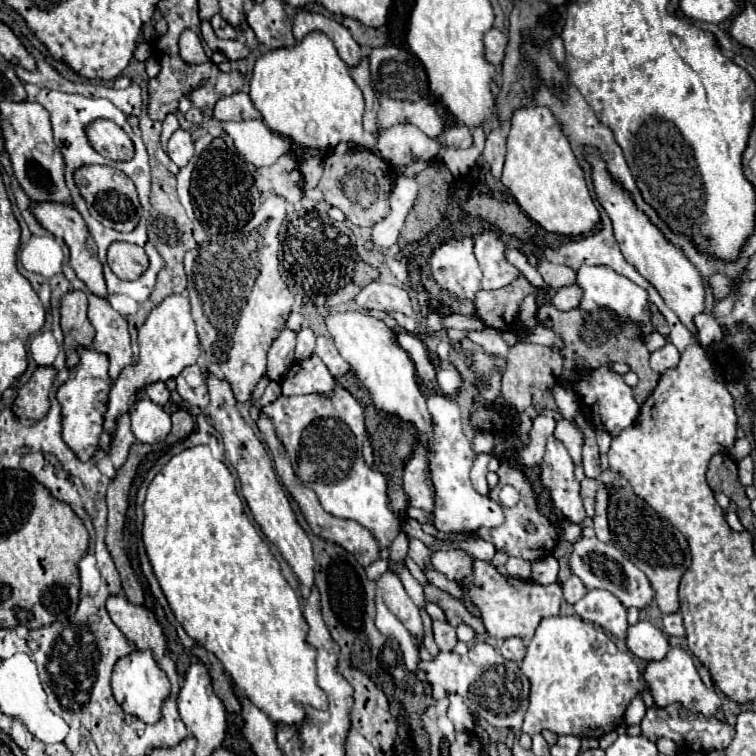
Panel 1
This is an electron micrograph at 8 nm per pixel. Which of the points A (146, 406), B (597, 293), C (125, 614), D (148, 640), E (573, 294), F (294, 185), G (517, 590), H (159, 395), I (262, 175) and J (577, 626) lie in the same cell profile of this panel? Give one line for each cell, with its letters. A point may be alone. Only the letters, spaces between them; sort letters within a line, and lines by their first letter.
A
B
C D
E
F I
G
H
J

